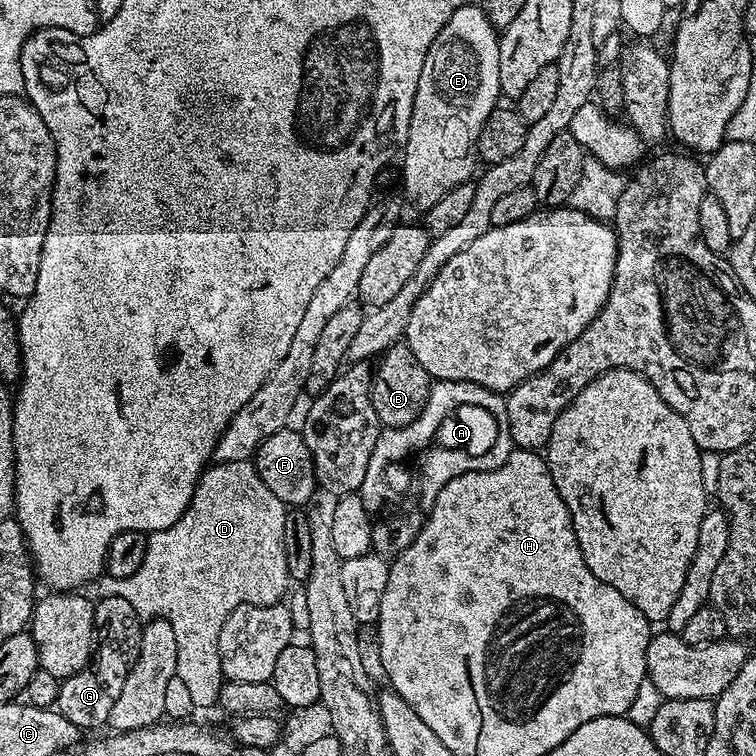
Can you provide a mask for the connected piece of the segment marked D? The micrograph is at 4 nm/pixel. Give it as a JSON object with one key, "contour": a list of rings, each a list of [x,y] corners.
{"contour":[[[252,460],[213,463],[201,474],[194,498],[182,518],[178,518],[174,526],[148,536],[148,584],[108,582],[102,589],[103,595],[126,598],[126,602],[130,602],[141,617],[159,618],[170,624],[178,642],[176,676],[182,678],[182,683],[188,687],[197,710],[215,709],[220,686],[225,682],[218,654],[218,634],[222,630],[222,622],[226,622],[232,611],[243,604],[270,606],[285,599],[284,591],[290,585],[282,546],[285,515],[285,504],[266,487],[266,482],[262,482]]]}

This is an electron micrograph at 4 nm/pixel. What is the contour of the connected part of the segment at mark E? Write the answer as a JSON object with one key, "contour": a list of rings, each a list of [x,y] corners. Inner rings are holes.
{"contour":[[[470,2],[454,12],[428,47],[426,62],[414,94],[410,130],[402,149],[403,199],[419,210],[434,206],[450,190],[477,175],[478,138],[482,126],[501,103],[498,78],[500,36],[479,3]]]}

